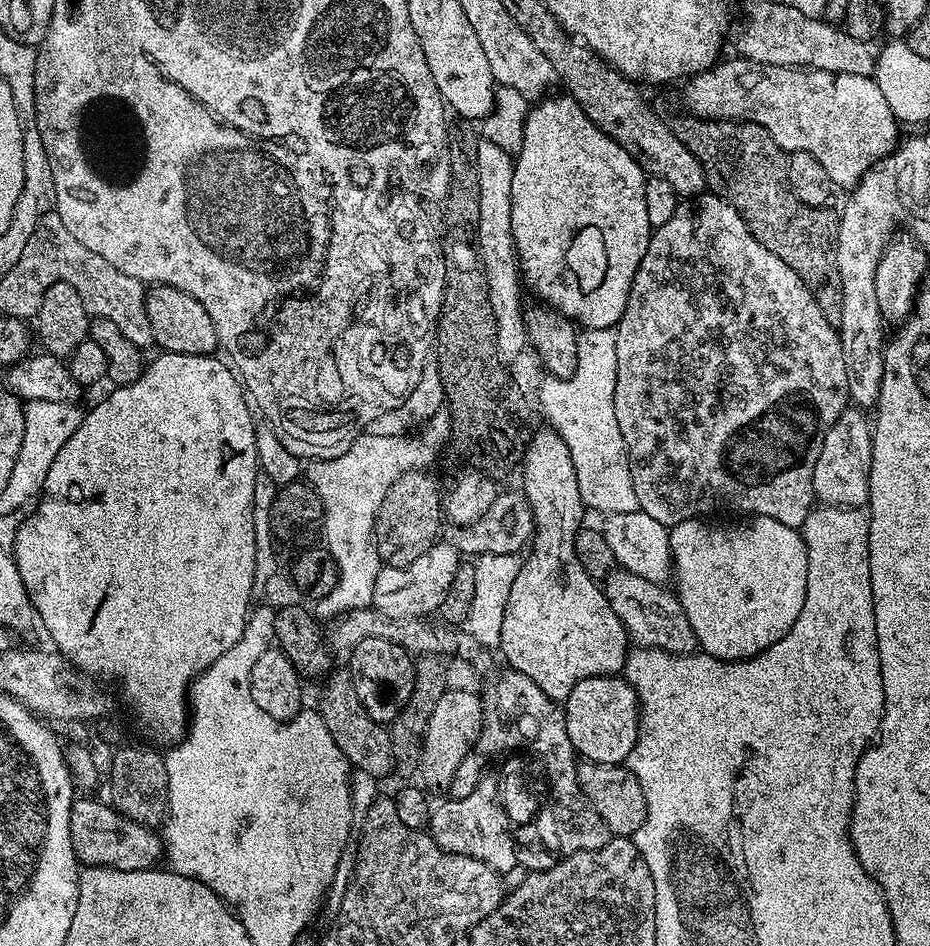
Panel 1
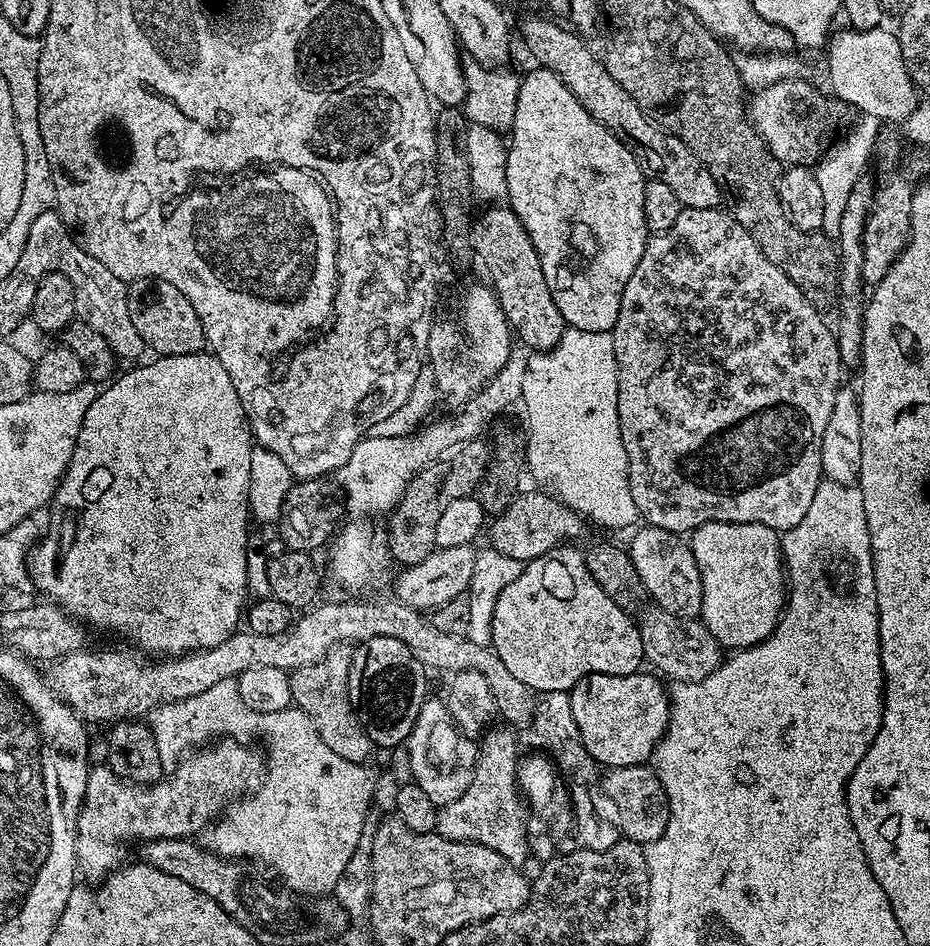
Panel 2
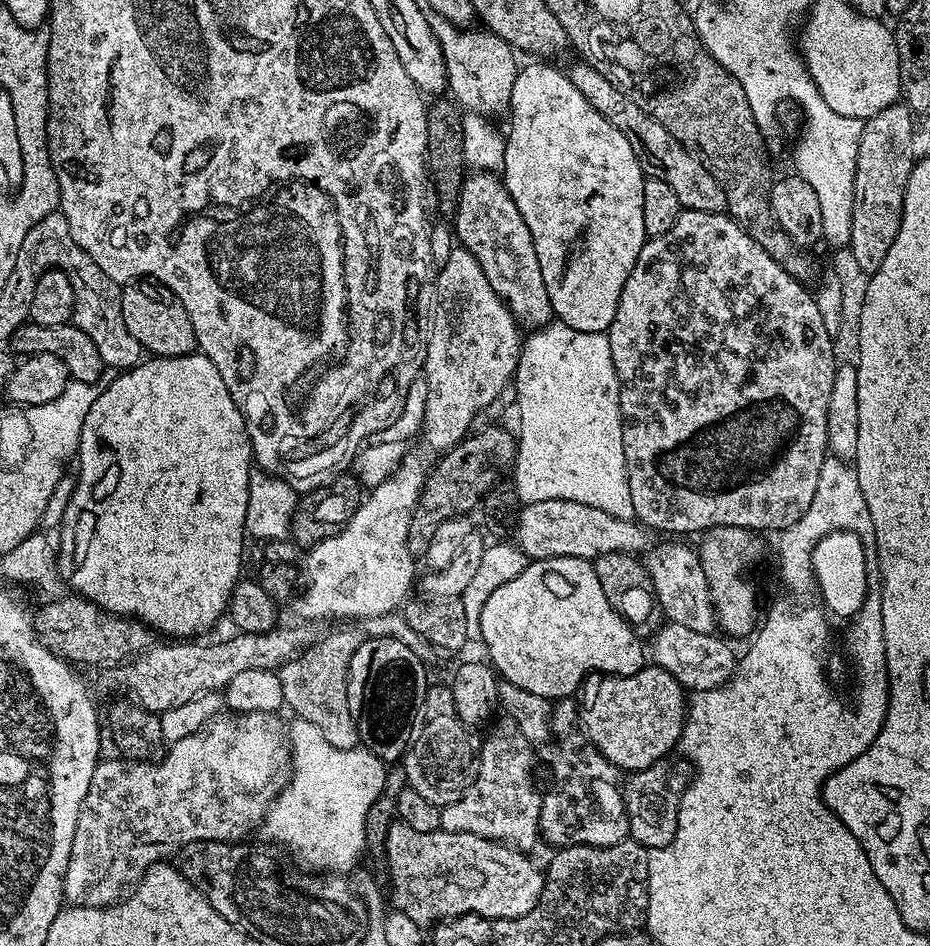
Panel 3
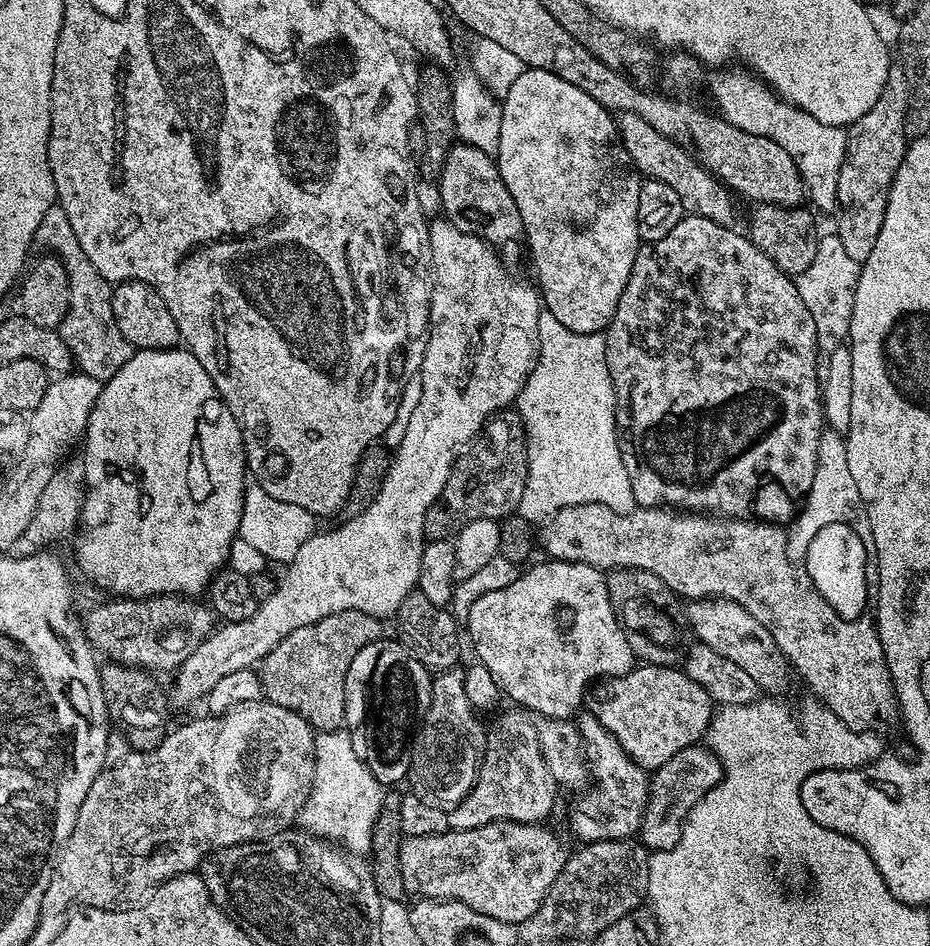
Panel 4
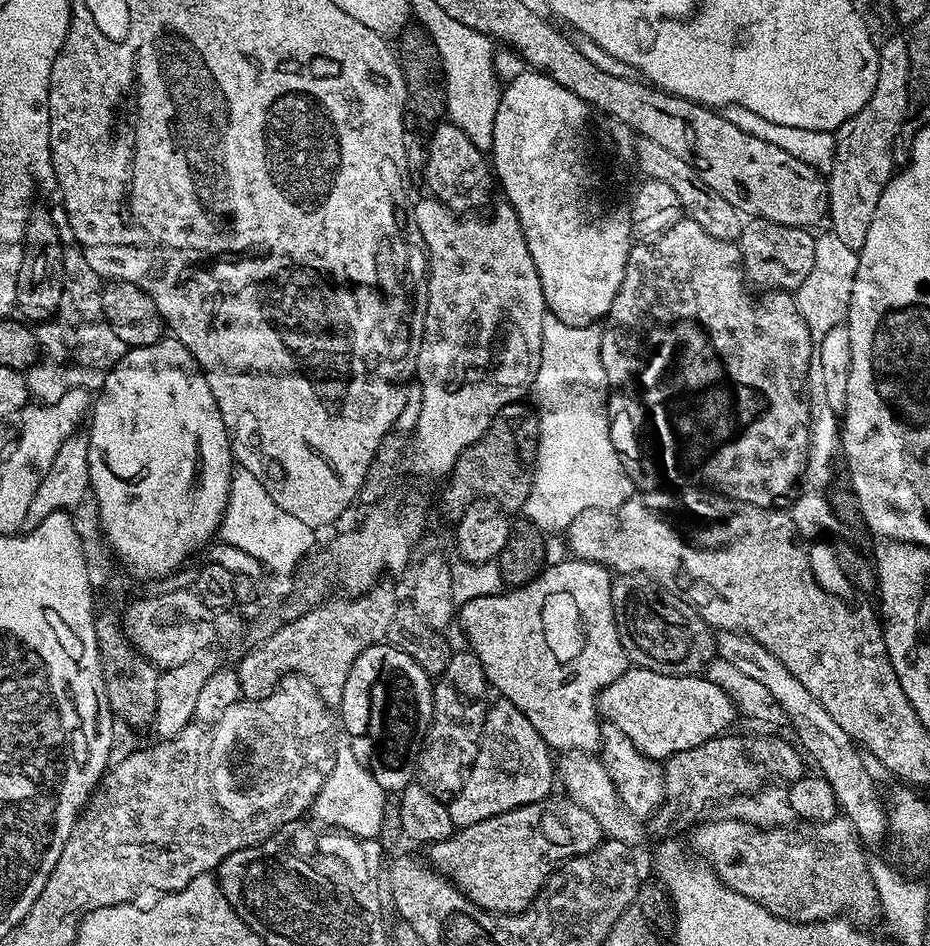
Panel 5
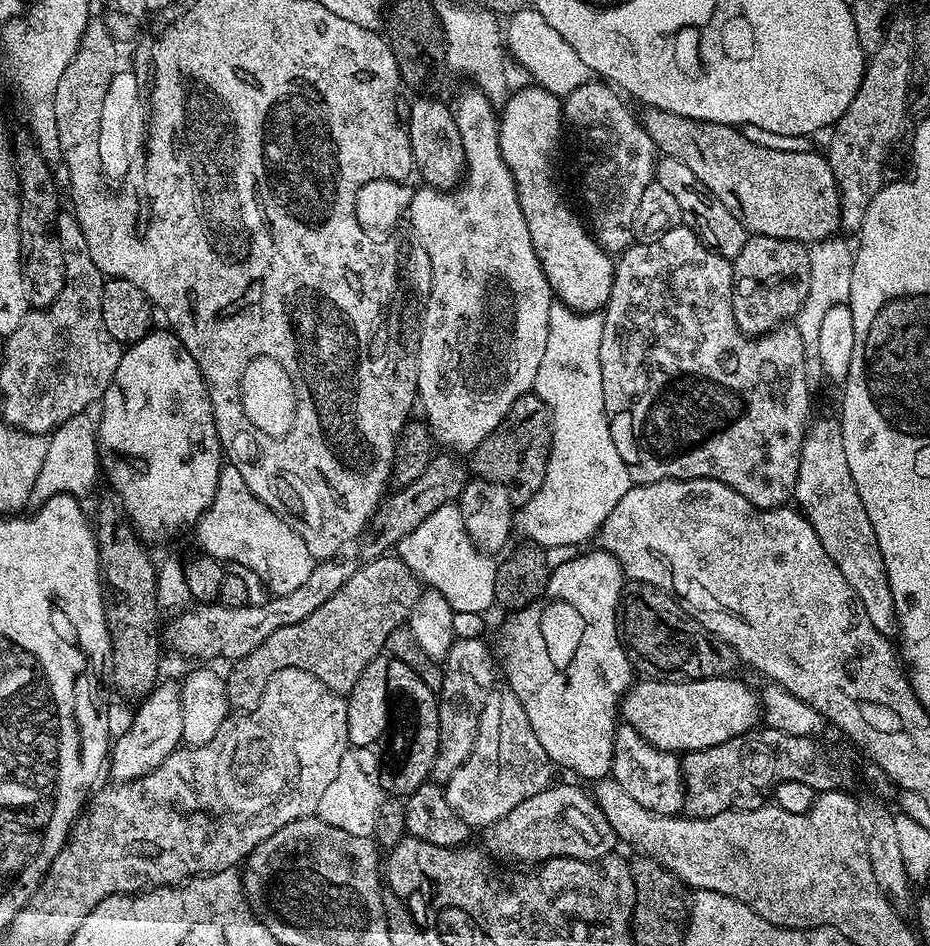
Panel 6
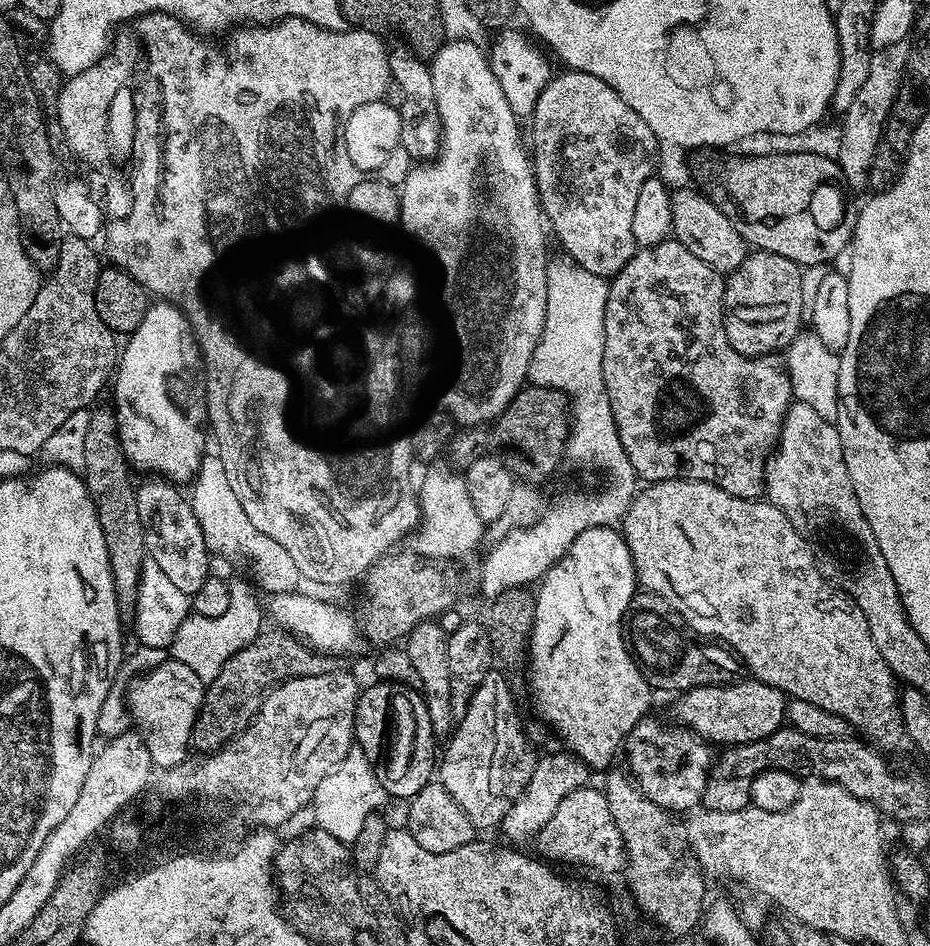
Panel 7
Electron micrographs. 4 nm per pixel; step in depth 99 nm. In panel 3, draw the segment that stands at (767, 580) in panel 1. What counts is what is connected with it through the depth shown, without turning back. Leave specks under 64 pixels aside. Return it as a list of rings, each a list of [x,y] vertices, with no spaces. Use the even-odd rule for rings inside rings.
[[[722,526],[709,528],[703,533],[701,544],[698,544],[700,565],[706,574],[706,582],[712,599],[712,609],[716,612],[716,622],[721,633],[732,636],[751,637],[757,631],[762,620],[762,608],[756,601],[756,588],[748,581],[744,571],[764,552],[764,544],[757,533],[749,528]]]

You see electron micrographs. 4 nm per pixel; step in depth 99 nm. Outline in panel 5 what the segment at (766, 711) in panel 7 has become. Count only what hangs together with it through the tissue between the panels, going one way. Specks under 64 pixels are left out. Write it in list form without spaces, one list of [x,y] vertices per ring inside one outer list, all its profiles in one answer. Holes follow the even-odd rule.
[[[629,666],[614,682],[600,689],[596,707],[599,715],[618,726],[642,754],[661,762],[676,752],[725,735],[732,719],[738,716],[732,699],[703,675],[671,676],[635,666]]]

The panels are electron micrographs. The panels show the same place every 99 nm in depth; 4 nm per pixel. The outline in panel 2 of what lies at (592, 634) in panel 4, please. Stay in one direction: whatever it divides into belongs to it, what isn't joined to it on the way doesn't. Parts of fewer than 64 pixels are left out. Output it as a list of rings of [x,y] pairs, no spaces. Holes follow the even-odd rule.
[[[561,546],[542,554],[538,558],[527,561],[522,574],[518,574],[518,578],[514,578],[514,582],[510,582],[510,586],[506,586],[506,590],[502,590],[502,595],[498,597],[498,606],[494,606],[492,643],[490,647],[492,651],[498,654],[498,658],[502,658],[504,665],[510,669],[510,674],[514,674],[514,678],[518,678],[518,682],[525,684],[533,693],[568,692],[583,676],[588,676],[592,672],[598,674],[630,674],[631,672],[641,671],[645,659],[640,629],[637,621],[633,617],[631,620],[628,616],[631,615],[625,609],[619,608],[608,597],[606,590],[602,590],[602,586],[598,586],[598,582],[594,582],[594,578],[584,561],[584,552],[581,549],[576,549],[576,546]]]

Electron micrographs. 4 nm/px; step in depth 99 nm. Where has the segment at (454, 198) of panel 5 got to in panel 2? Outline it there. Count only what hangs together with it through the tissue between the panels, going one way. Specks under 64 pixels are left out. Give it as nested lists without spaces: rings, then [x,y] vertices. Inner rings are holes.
[[[488,206],[483,210],[485,212],[481,216],[479,213],[472,225],[472,247],[492,279],[490,287],[508,319],[508,327],[525,349],[533,353],[549,352],[558,346],[566,327],[566,318],[554,302],[550,286],[546,286],[546,274],[542,274],[538,250],[534,250],[530,234],[526,234],[511,207]]]

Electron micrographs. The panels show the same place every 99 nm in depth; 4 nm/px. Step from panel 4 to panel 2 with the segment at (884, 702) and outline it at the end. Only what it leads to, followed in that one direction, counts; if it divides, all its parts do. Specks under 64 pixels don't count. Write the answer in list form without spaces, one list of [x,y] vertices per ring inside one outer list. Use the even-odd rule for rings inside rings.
[[[524,490],[513,495],[510,506],[506,506],[501,516],[491,521],[491,547],[506,554],[506,558],[518,558],[527,562],[569,542],[576,542],[584,532],[586,521],[580,513],[566,507],[555,495],[544,490],[536,491],[540,492]]]

